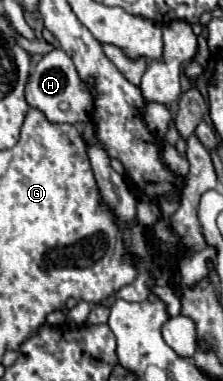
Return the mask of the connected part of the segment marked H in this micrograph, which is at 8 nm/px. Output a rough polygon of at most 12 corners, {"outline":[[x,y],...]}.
{"outline":[[54,49],[30,71],[26,101],[50,123],[88,121],[92,79]]}

